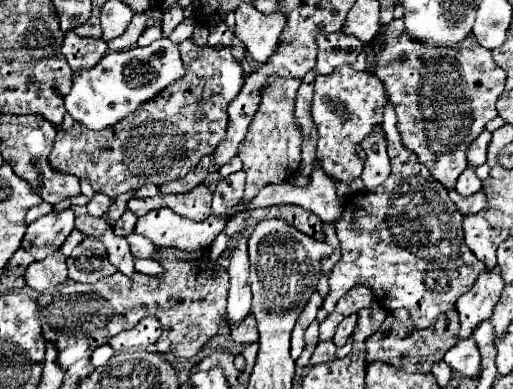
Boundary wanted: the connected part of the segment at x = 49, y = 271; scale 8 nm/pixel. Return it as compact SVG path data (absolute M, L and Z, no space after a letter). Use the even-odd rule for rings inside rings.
M55 251L43 261L33 261L25 271L25 281L37 293L63 285L67 281L67 265L61 251Z

